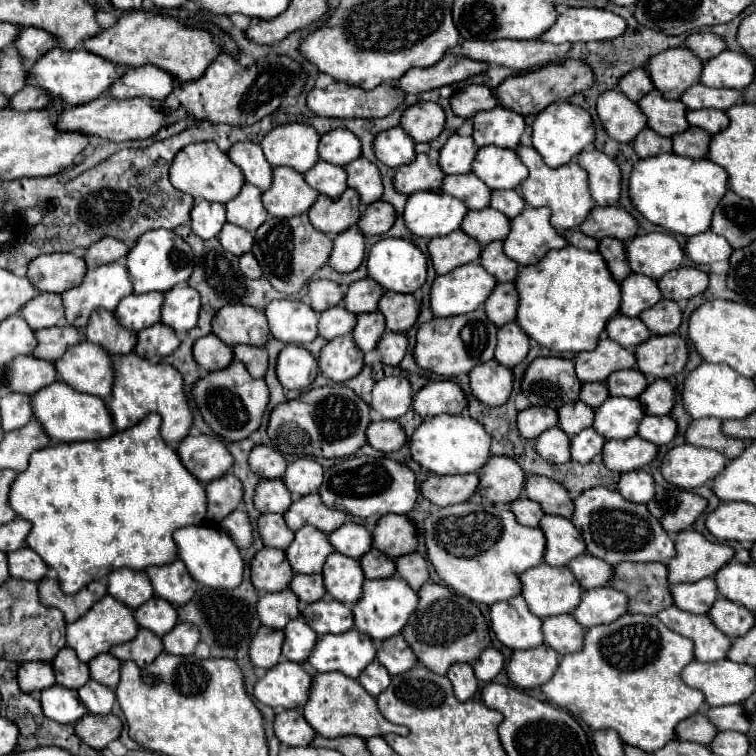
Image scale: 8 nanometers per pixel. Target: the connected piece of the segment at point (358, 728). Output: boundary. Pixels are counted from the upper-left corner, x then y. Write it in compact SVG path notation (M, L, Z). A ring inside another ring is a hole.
M327 672L327 674L317 674L311 686L311 696L305 704L305 720L315 728L317 734L325 738L335 738L337 736L361 736L361 738L371 738L371 736L385 736L389 732L395 734L407 734L407 726L397 726L389 720L383 718L379 712L377 700L353 678L339 674L339 672Z

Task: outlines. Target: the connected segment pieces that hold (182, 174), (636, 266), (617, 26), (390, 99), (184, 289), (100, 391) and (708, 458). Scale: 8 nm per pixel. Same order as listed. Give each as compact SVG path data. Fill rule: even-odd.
M197 142L179 150L171 162L169 180L177 190L193 196L195 200L209 200L209 202L221 202L221 204L227 204L227 200L233 200L245 184L241 168L235 166L229 160L229 156L217 148L215 142Z
M649 232L635 236L627 244L627 260L633 272L659 280L663 274L677 270L683 262L683 250L675 236L667 232Z
M565 8L557 16L557 22L539 36L539 42L563 44L563 42L591 42L613 40L621 36L625 20L609 10L599 8Z
M333 82L327 88L313 88L307 94L307 106L315 116L335 116L335 118L383 118L389 116L403 102L405 94L393 84L381 84L379 88L363 92L361 88L347 88L347 84Z
M179 284L171 288L171 292L165 292L161 322L175 328L175 332L187 332L195 328L199 320L199 310L201 310L199 292L187 284Z
M81 342L63 354L63 358L55 362L55 368L59 378L75 390L109 398L115 380L113 362L115 356L111 356L103 346Z
M681 444L667 452L661 472L667 482L679 488L697 488L709 484L725 466L727 458L711 448Z

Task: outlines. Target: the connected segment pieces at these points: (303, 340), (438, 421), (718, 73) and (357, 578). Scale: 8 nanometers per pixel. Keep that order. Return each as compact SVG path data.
M273 300L265 308L271 336L283 342L307 344L317 338L319 314L301 300Z
M441 414L435 418L425 418L425 422L415 430L411 438L413 460L419 462L425 470L431 470L439 476L481 472L481 468L491 456L489 448L491 448L491 436L485 432L483 424L465 414L459 416Z
M725 50L713 60L705 62L701 72L701 82L711 88L747 88L755 78L755 64L753 60L735 50Z
M333 552L323 568L327 594L347 606L353 606L363 594L365 574L357 558Z

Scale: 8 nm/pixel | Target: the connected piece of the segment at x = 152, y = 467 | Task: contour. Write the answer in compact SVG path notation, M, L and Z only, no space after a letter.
M151 414L151 416L143 418L139 424L135 424L133 428L123 430L123 432L115 432L111 438L105 438L105 440L99 440L99 442L69 442L69 444L55 444L55 446L41 448L41 450L31 454L27 470L17 474L17 480L11 486L9 504L15 508L15 512L21 518L25 518L33 524L33 528L27 536L27 546L33 548L47 562L49 568L57 570L63 592L77 594L91 580L105 580L111 574L113 568L123 568L125 566L125 568L131 568L131 570L145 570L149 566L159 566L159 564L173 562L177 558L177 546L175 546L175 540L173 540L173 532L177 528L203 522L205 512L207 512L205 486L183 466L179 454L163 442L163 438L159 434L159 426L161 426L161 416Z

